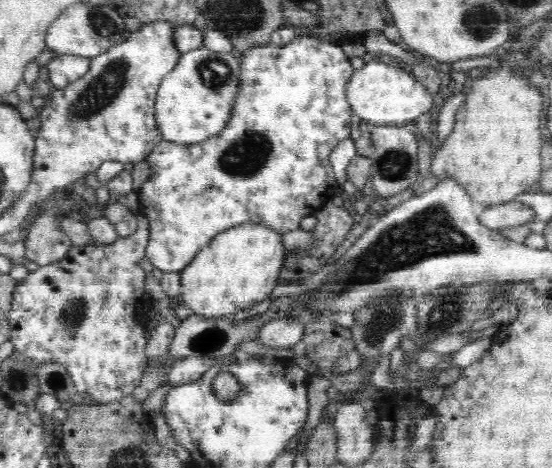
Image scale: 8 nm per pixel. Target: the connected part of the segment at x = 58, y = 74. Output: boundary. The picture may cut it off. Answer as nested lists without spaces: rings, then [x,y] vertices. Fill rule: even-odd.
[[[60,54],[47,65],[50,71],[50,84],[56,90],[68,87],[82,76],[88,74],[90,58],[70,54]]]

